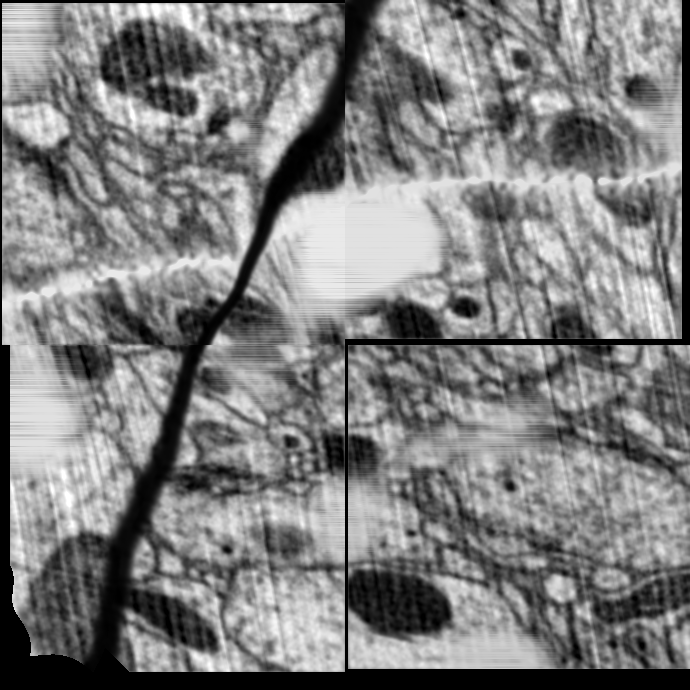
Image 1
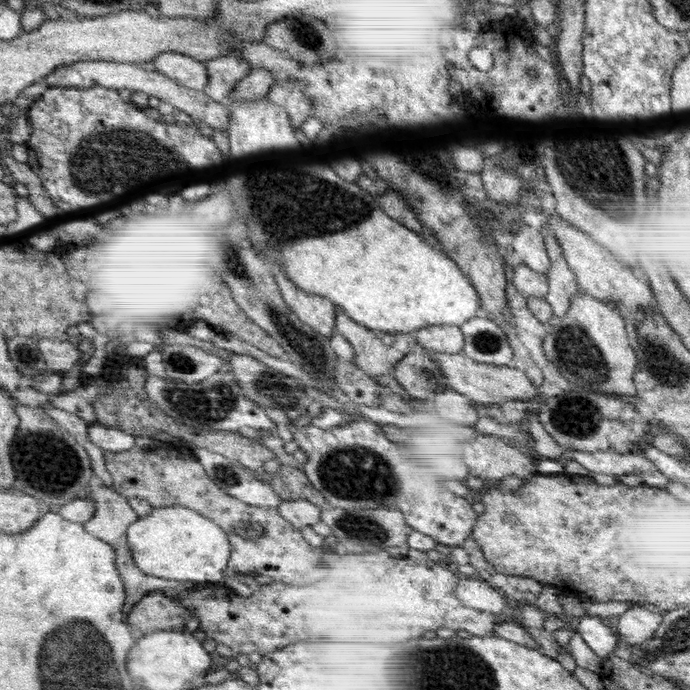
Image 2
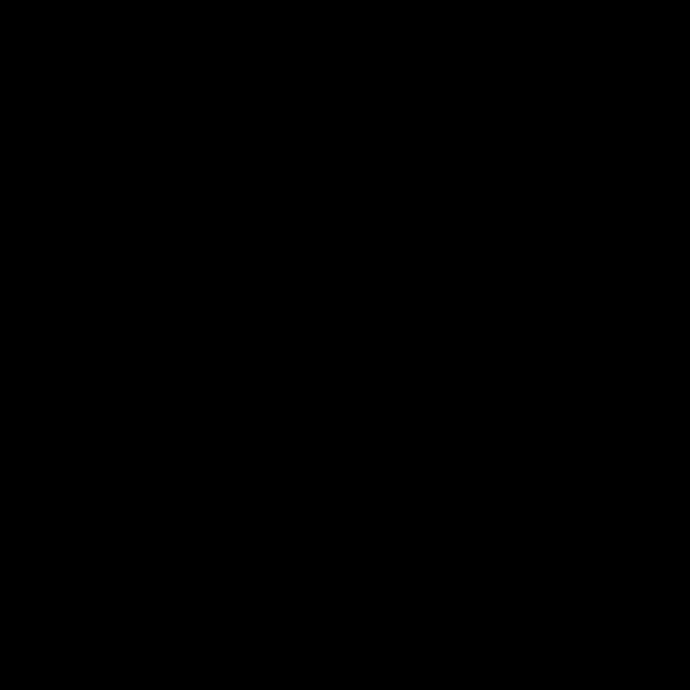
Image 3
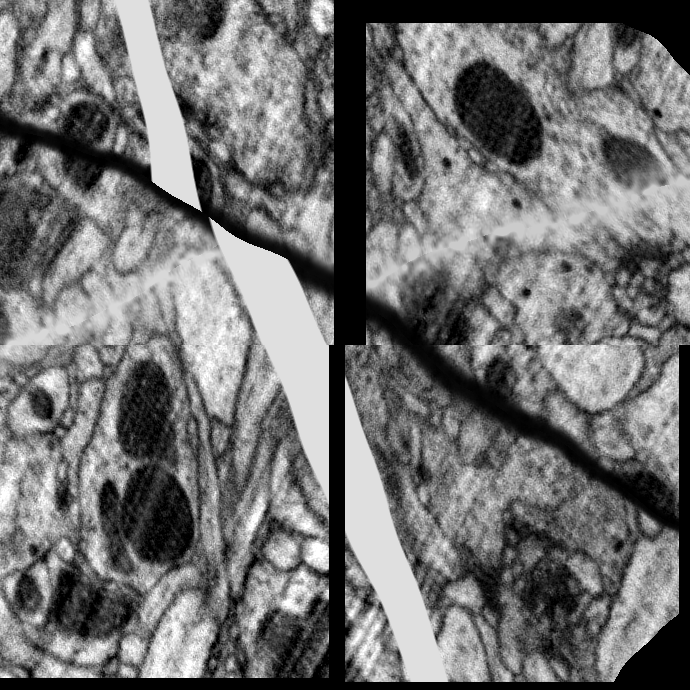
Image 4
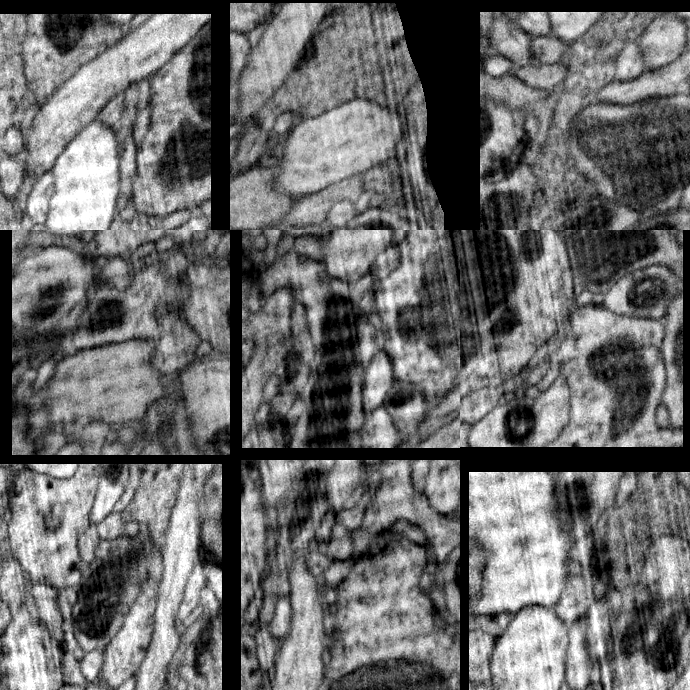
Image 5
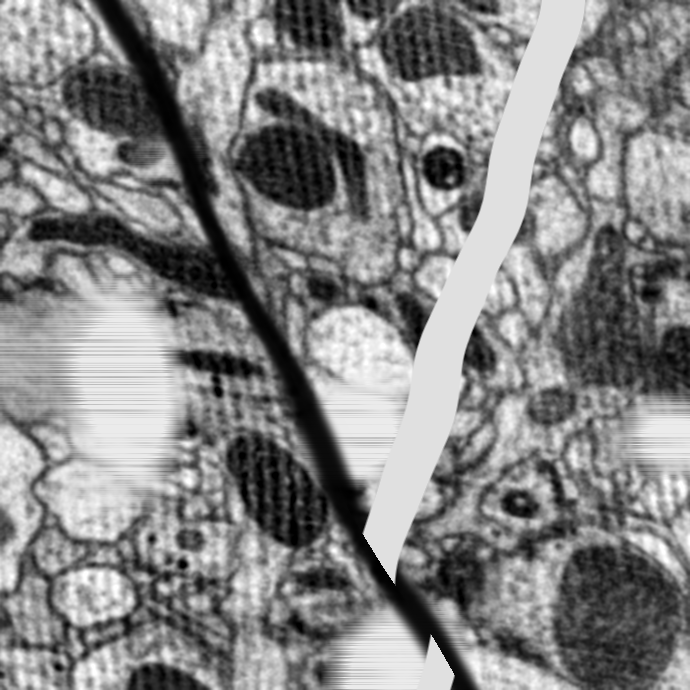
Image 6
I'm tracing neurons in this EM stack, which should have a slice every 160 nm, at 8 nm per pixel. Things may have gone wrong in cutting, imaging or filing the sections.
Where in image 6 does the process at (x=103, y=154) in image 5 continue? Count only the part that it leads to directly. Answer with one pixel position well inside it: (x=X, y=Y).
(x=350, y=338)

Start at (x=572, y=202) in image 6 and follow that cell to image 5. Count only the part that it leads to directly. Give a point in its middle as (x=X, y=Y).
(x=47, y=284)

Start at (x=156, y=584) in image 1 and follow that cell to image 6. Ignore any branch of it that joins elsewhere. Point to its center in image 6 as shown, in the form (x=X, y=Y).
(x=41, y=677)

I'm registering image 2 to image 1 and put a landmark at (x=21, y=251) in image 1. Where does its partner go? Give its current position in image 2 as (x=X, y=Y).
(x=10, y=343)

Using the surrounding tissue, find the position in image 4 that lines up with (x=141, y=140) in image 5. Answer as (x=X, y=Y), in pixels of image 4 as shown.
(x=185, y=402)

